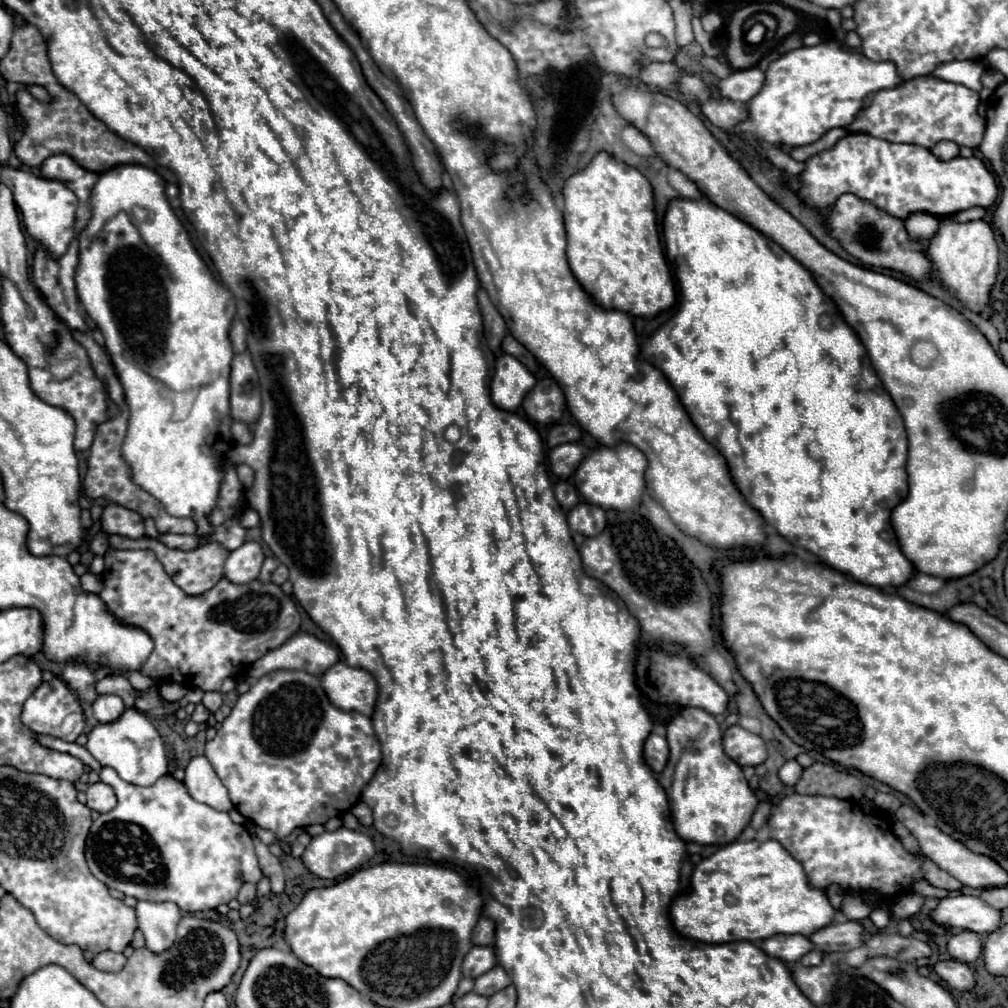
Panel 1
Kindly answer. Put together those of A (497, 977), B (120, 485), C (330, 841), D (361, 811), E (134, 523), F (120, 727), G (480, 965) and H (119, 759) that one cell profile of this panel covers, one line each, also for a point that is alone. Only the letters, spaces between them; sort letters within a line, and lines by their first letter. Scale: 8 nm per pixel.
A
B
C
D
E
F H
G

